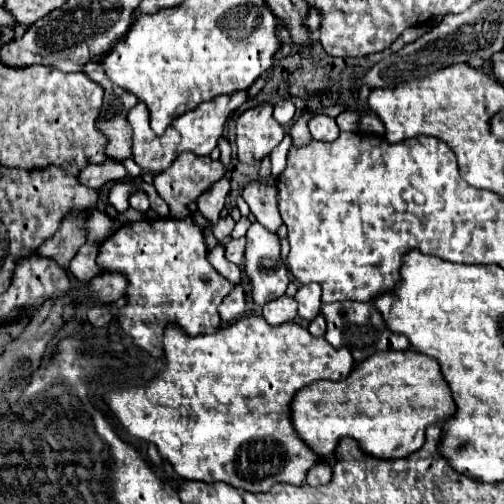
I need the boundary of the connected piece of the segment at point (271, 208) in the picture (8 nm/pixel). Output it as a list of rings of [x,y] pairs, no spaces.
[[[250,182],[246,184],[242,198],[250,206],[250,212],[256,216],[256,220],[270,232],[276,233],[282,224],[276,204],[276,184],[268,186],[264,182]]]

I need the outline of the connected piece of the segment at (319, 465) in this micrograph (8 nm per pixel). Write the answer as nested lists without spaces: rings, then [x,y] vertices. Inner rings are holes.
[[[318,460],[306,476],[306,484],[308,486],[320,486],[320,484],[328,484],[332,478],[332,466],[328,460]]]

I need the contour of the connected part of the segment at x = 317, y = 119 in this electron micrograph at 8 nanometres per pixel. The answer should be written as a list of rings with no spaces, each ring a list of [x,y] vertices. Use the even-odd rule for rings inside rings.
[[[314,116],[308,120],[308,128],[314,140],[322,140],[322,142],[334,142],[340,136],[340,128],[336,124],[334,118],[330,116]]]

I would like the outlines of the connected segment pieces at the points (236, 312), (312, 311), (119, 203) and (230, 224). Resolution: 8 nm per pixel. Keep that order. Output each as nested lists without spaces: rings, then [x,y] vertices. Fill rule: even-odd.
[[[236,286],[236,288],[224,298],[224,304],[220,304],[220,308],[218,308],[220,318],[222,318],[224,322],[238,320],[238,318],[244,314],[244,306],[246,306],[244,288],[242,288],[242,286]]]
[[[316,282],[304,284],[298,288],[294,298],[298,300],[298,314],[304,320],[314,320],[320,314],[320,304],[322,304],[320,294],[322,294],[322,288]]]
[[[122,182],[122,184],[114,184],[114,186],[112,186],[108,200],[110,200],[110,204],[112,204],[112,206],[114,206],[118,212],[126,212],[126,210],[130,208],[130,204],[128,204],[128,196],[130,196],[130,190],[132,190],[132,186],[130,186],[128,182]]]
[[[232,216],[220,218],[220,222],[214,226],[214,236],[216,236],[216,240],[218,240],[218,242],[224,242],[224,240],[230,236],[232,228],[234,228],[234,220],[232,220]]]

